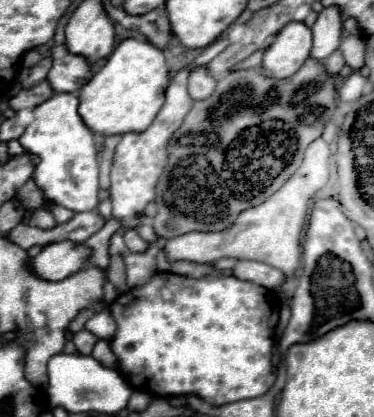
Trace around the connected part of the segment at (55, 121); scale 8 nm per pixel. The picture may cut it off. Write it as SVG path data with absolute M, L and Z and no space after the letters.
M54 94L46 102L34 108L34 120L18 138L24 150L36 154L40 164L36 166L34 180L44 190L46 200L66 206L74 212L96 210L98 206L98 150L94 132L84 124L78 114L76 94Z

